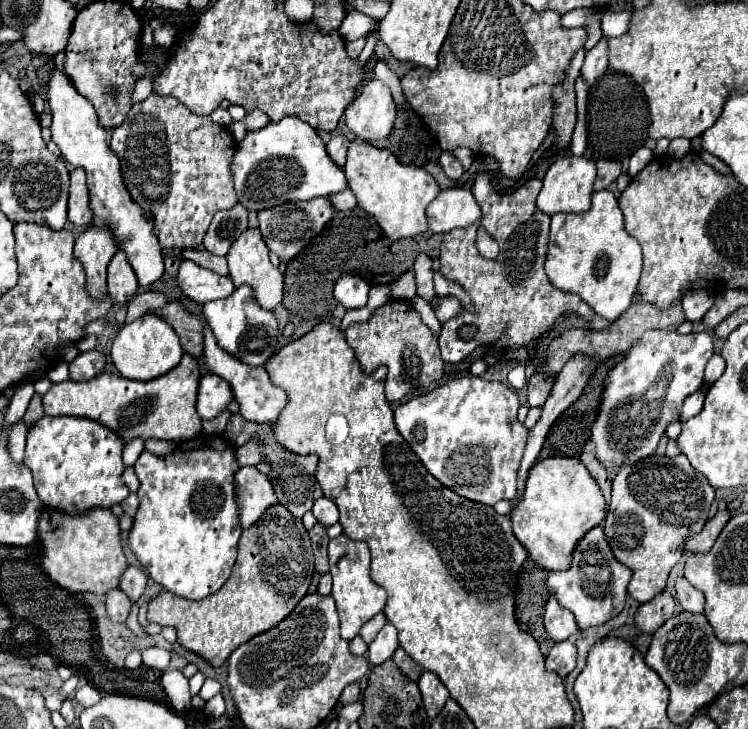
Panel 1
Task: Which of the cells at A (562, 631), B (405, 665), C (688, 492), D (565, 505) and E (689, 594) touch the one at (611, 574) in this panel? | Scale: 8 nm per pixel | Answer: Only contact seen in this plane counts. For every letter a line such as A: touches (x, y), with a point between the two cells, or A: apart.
A: touches (567, 609)
B: apart
C: touches (618, 560)
D: touches (573, 549)
E: apart

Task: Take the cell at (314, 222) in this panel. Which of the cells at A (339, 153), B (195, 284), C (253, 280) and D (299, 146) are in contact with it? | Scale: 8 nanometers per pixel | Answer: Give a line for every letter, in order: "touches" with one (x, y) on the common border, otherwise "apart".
A: apart
B: apart
C: touches (263, 239)
D: touches (294, 201)

